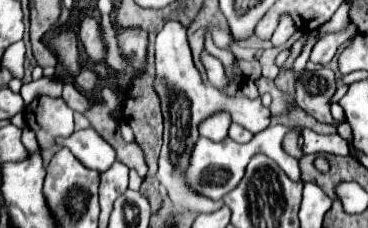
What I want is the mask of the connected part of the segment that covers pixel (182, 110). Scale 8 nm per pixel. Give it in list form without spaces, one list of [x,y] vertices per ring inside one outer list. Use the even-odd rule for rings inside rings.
[[[169,20],[165,24],[165,28],[157,34],[155,50],[157,50],[155,52],[155,62],[157,62],[155,90],[161,96],[161,108],[163,108],[163,118],[165,118],[165,134],[163,134],[163,148],[161,148],[161,156],[159,156],[159,174],[157,174],[159,182],[165,186],[169,198],[185,210],[203,210],[203,212],[219,210],[223,204],[221,200],[211,200],[211,198],[201,196],[199,192],[191,190],[191,186],[187,184],[187,178],[185,178],[185,170],[191,164],[189,162],[191,150],[195,148],[195,142],[199,140],[199,124],[217,112],[229,112],[231,122],[241,124],[241,120],[243,120],[243,126],[249,132],[257,134],[269,126],[269,116],[271,116],[269,108],[265,108],[261,104],[261,98],[249,100],[245,96],[225,96],[217,88],[209,88],[203,82],[201,72],[193,64],[187,30],[179,22]]]

